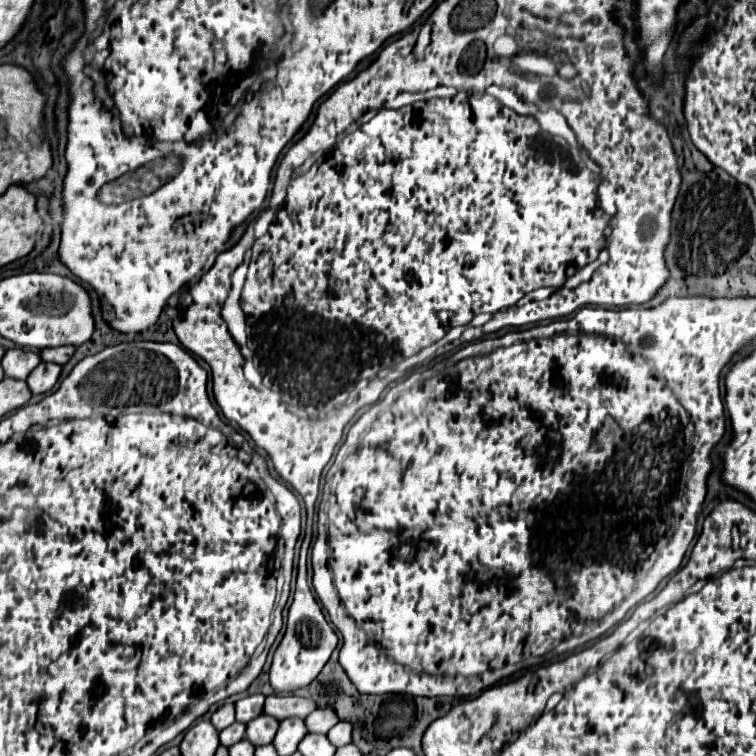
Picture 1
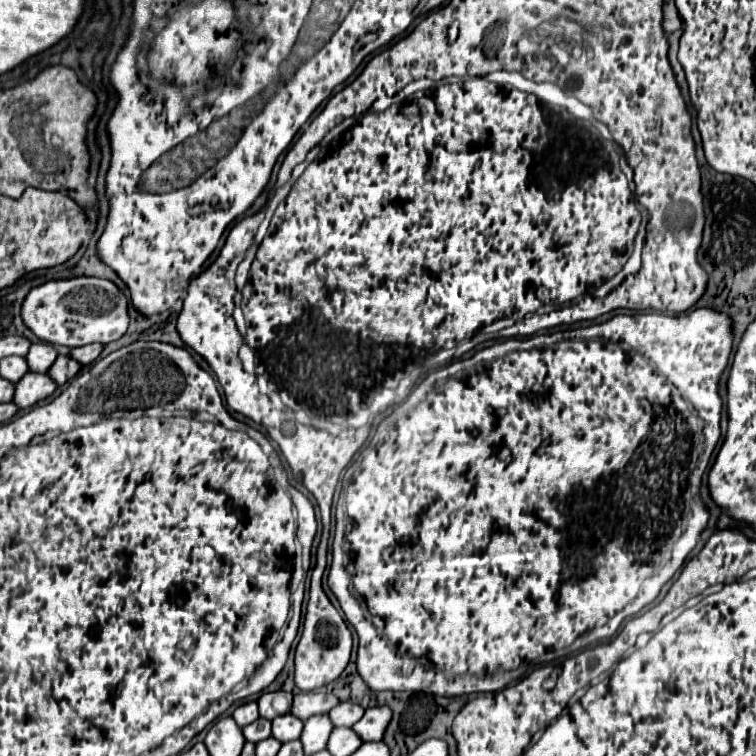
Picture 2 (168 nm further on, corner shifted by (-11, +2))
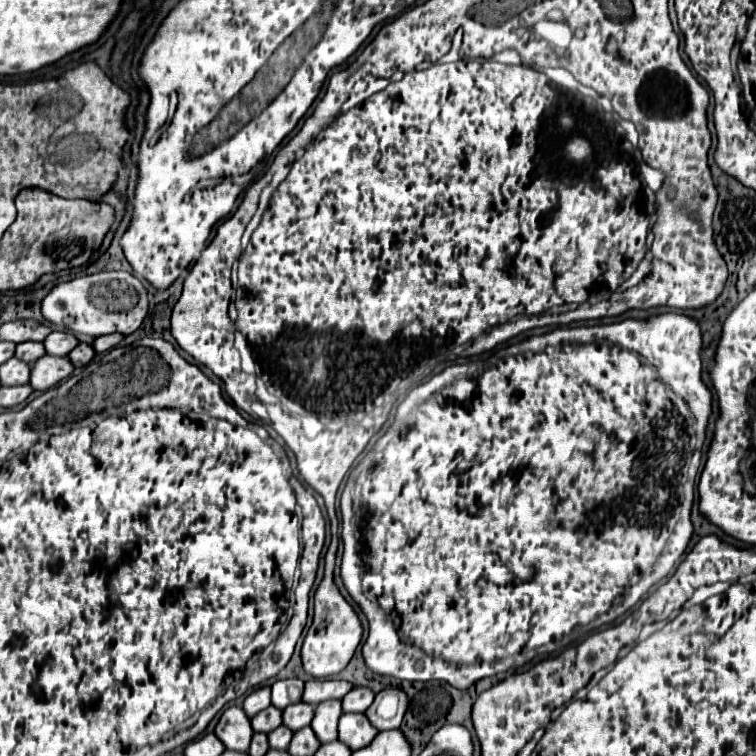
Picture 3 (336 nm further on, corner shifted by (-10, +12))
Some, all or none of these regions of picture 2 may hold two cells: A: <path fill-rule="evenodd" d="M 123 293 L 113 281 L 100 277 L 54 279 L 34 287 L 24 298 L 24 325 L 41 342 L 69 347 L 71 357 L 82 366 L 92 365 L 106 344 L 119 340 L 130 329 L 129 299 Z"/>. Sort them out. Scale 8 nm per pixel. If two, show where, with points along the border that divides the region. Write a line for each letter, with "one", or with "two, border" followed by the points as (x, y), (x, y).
A: two, border (105, 344), (99, 342), (87, 343), (71, 349)

